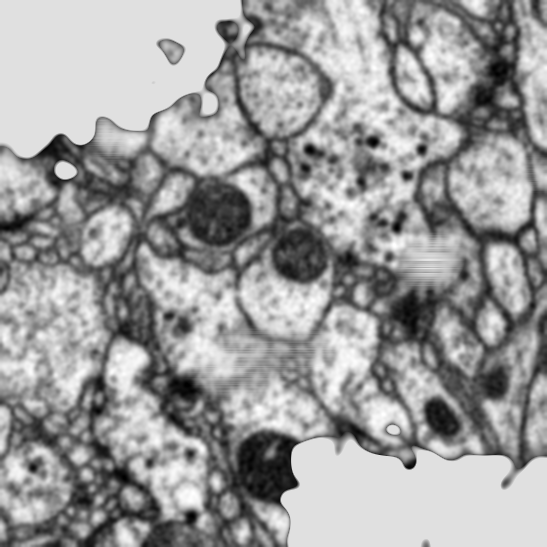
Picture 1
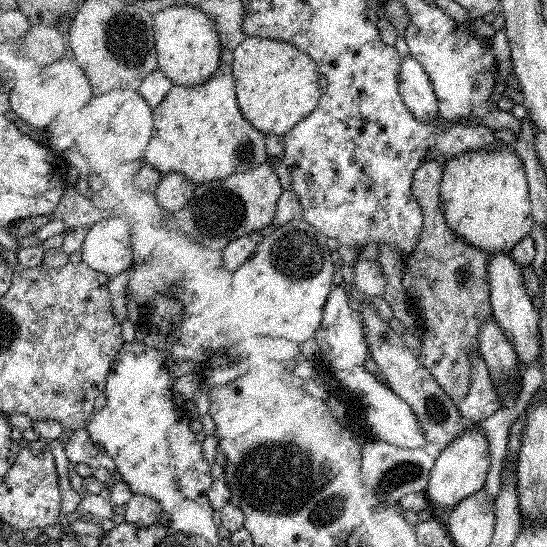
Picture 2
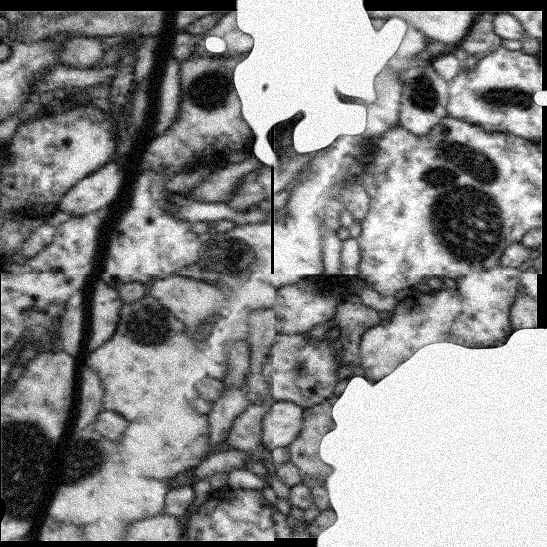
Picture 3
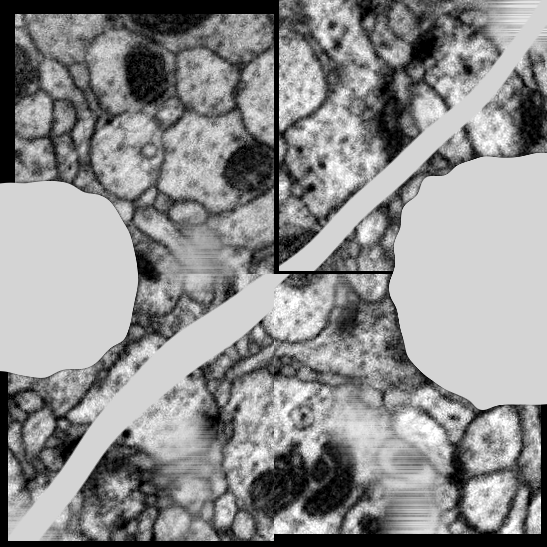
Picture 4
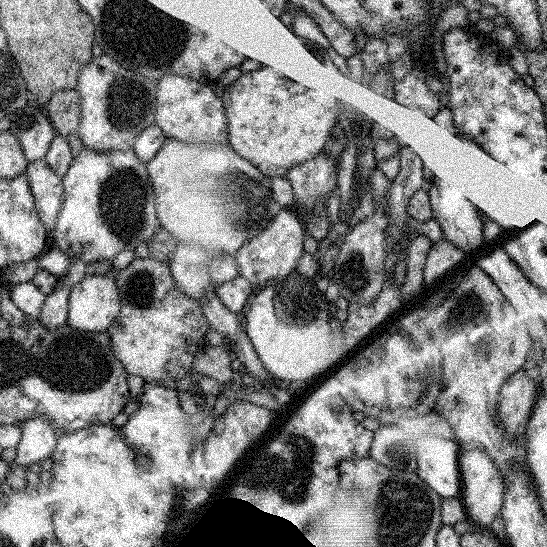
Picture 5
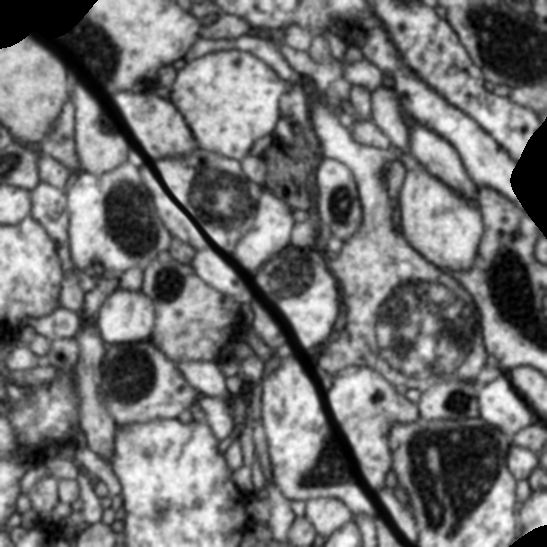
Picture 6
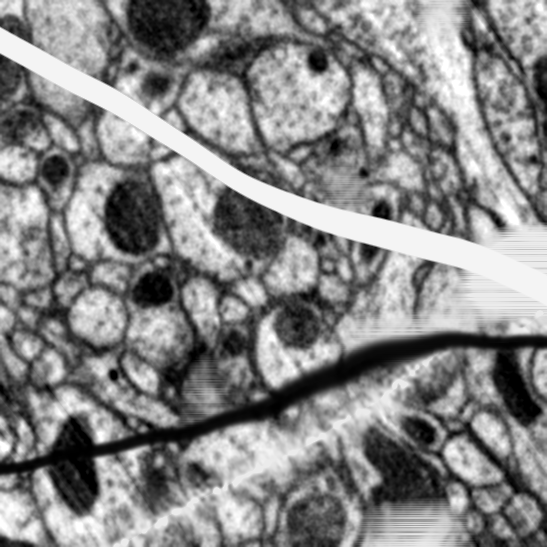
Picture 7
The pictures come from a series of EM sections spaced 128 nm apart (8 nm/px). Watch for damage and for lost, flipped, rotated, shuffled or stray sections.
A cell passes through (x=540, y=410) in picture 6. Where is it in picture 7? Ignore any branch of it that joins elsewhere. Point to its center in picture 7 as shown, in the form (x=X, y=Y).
(x=488, y=429)

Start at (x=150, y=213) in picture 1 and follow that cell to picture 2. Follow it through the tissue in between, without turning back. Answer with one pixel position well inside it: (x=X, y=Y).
(x=174, y=192)

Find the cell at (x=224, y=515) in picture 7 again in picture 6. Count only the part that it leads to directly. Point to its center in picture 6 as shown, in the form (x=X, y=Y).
(x=328, y=516)

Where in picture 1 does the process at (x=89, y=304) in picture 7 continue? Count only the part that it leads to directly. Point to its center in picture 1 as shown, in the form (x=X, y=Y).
(x=103, y=240)

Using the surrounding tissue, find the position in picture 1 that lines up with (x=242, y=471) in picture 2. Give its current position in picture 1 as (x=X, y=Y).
(x=239, y=466)

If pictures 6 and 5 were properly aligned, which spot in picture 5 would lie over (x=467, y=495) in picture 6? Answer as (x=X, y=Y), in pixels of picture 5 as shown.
(x=394, y=540)

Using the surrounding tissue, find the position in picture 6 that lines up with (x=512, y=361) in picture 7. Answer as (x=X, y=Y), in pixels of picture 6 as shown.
(x=527, y=299)

